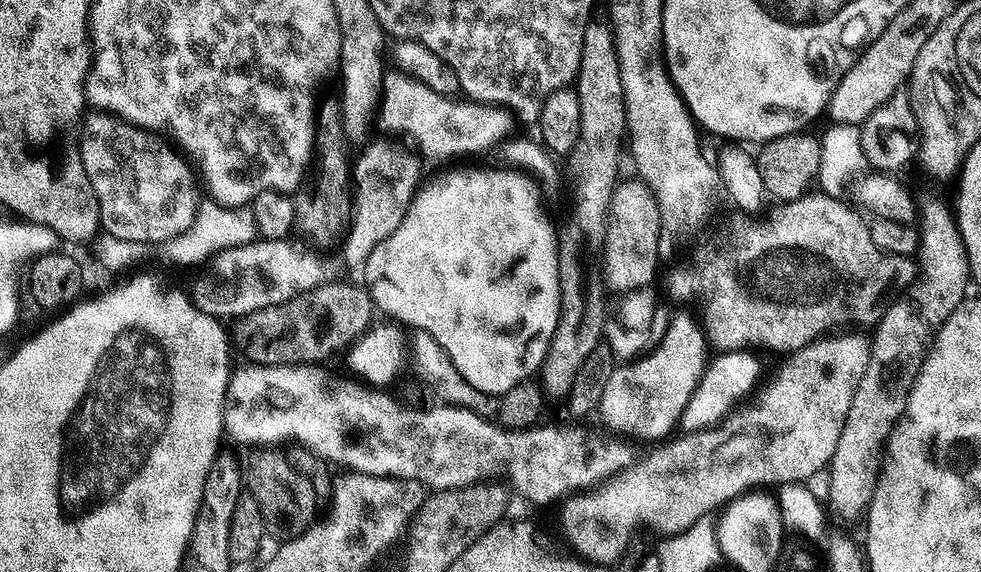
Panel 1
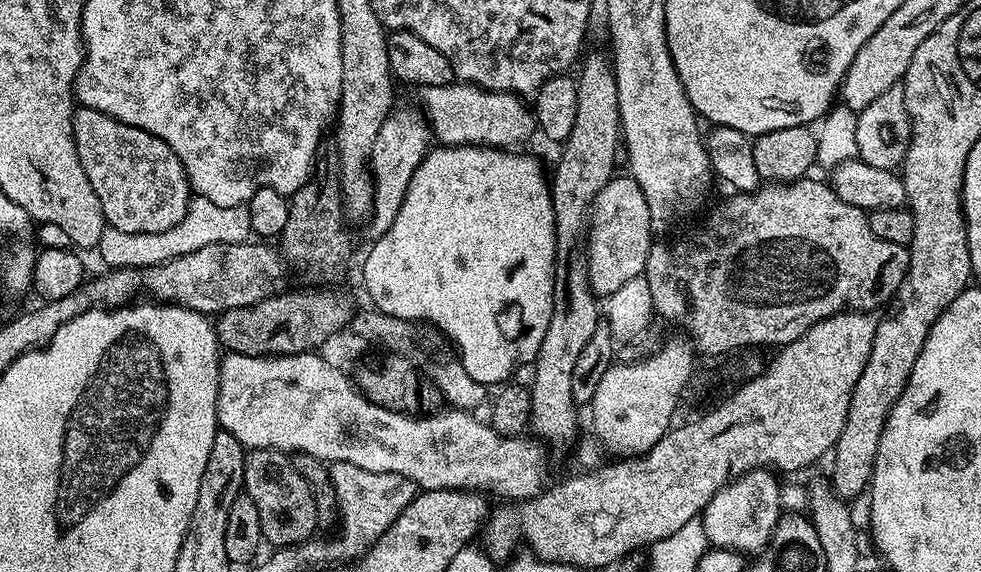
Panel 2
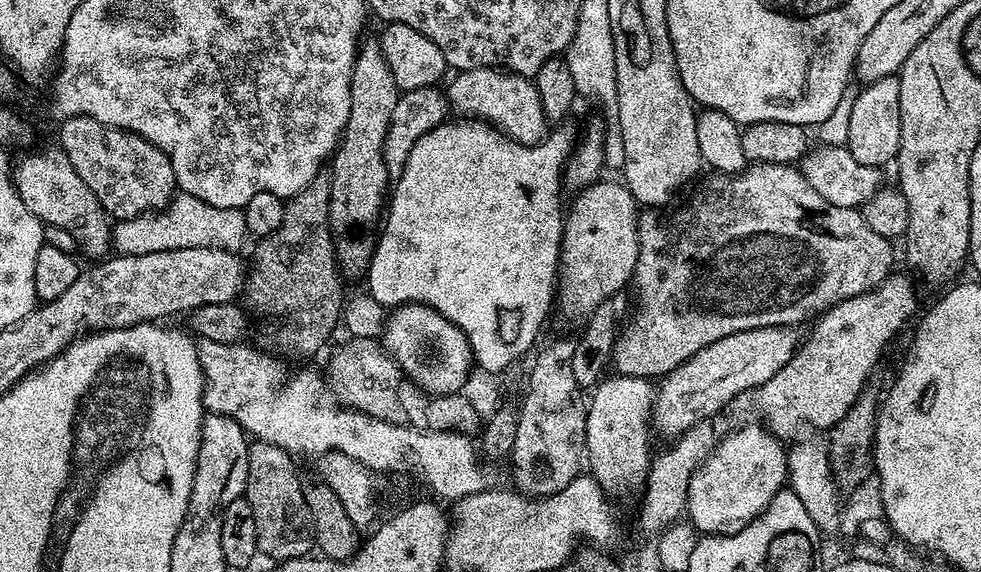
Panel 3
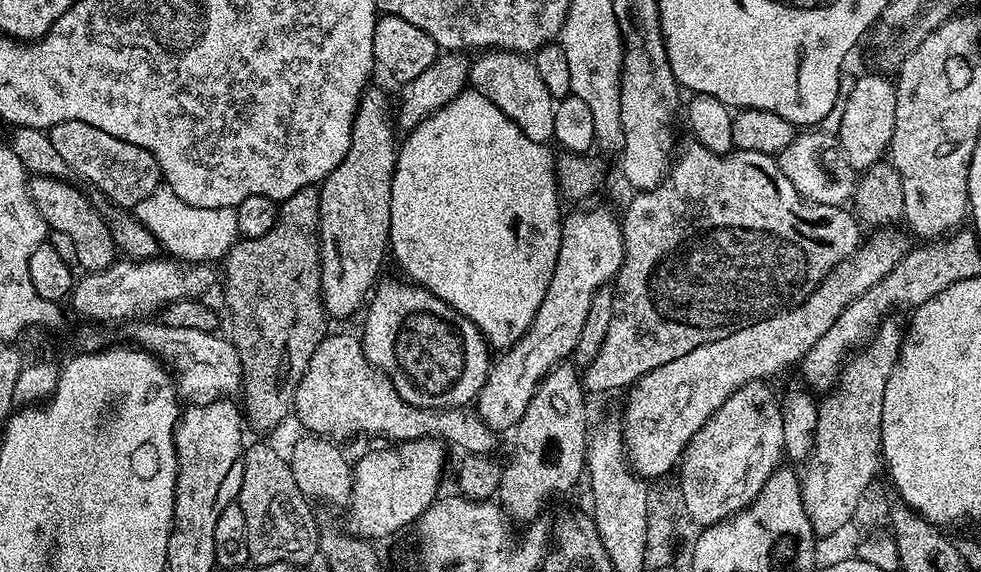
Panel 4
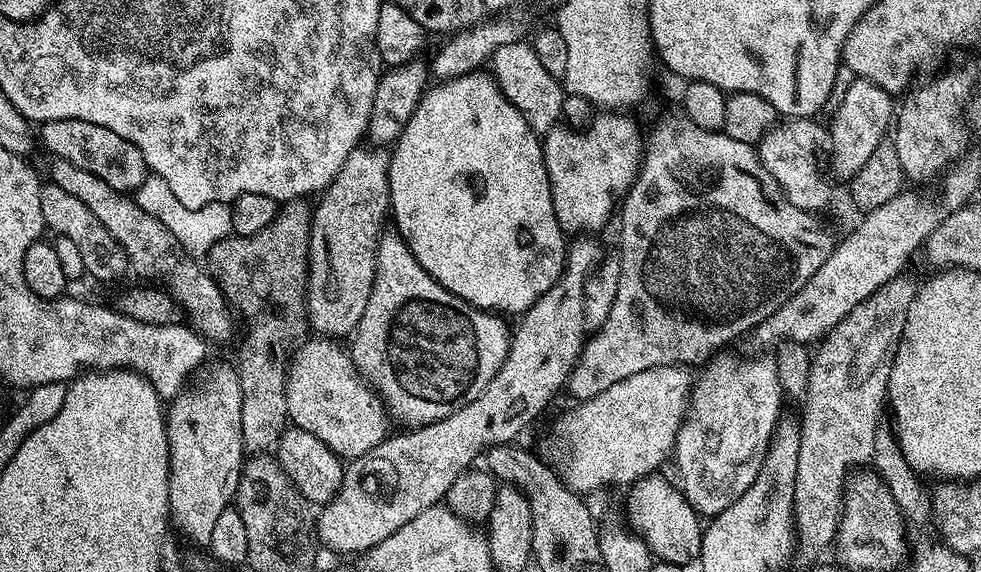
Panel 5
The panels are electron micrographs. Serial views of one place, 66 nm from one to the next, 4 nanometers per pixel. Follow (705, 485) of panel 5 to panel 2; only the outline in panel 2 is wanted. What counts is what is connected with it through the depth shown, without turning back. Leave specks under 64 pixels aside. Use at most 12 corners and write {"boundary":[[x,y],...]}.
{"boundary":[[768,470],[728,481],[702,513],[712,548],[759,554],[782,515]]}

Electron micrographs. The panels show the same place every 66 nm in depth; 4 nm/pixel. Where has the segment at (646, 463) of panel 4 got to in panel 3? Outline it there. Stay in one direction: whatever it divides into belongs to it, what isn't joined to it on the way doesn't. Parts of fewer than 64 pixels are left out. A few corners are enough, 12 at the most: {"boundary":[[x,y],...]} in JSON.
{"boundary":[[795,327],[742,330],[659,381],[651,423],[681,436],[790,362]]}

